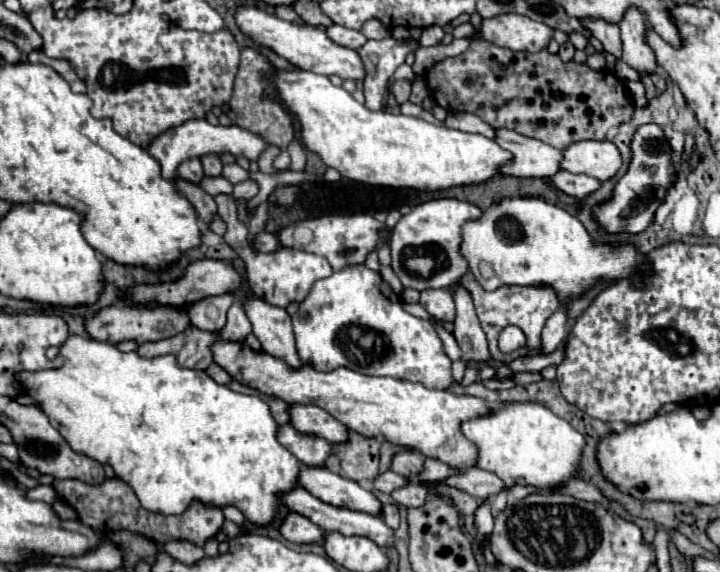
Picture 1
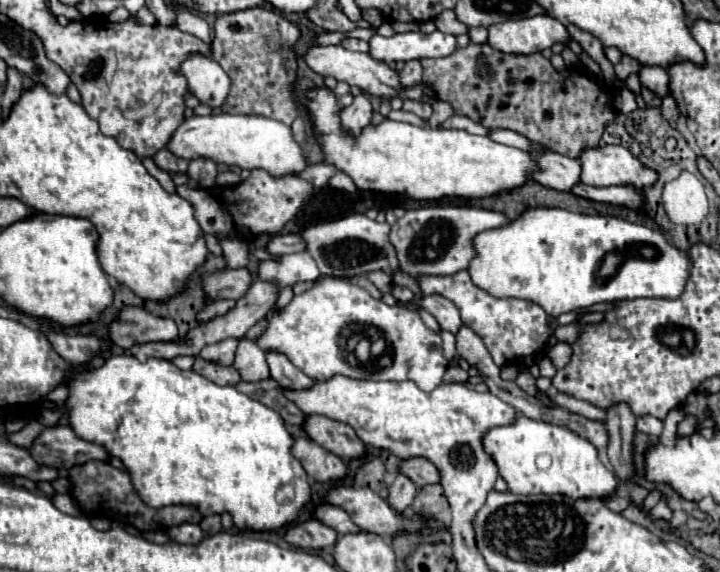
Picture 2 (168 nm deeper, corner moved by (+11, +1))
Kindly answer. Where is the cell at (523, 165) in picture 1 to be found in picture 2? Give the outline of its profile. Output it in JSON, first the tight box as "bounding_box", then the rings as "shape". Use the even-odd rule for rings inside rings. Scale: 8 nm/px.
{"bounding_box":[532,152,580,192],"shape":[[[532,152],[532,158],[536,164],[542,168],[542,172],[532,174],[532,178],[538,184],[544,184],[548,188],[560,190],[560,192],[570,192],[572,186],[580,182],[580,162],[568,156],[560,156],[556,152]]]}

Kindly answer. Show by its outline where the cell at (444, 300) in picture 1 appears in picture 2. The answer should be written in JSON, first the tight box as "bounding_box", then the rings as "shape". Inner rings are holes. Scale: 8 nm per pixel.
{"bounding_box":[420,296,462,334],"shape":[[[424,296],[420,306],[424,310],[428,310],[438,320],[442,330],[448,330],[452,334],[456,334],[460,330],[460,326],[462,326],[460,312],[458,312],[458,308],[450,300],[446,300],[442,296]]]}

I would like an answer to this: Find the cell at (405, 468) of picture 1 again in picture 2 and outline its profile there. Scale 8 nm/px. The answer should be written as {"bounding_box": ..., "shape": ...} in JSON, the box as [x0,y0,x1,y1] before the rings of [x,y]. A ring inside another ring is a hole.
{"bounding_box":[400,458,440,486],"shape":[[[410,458],[404,460],[400,466],[400,472],[404,472],[416,486],[426,486],[426,484],[440,484],[440,472],[438,468],[426,460],[426,458]]]}

